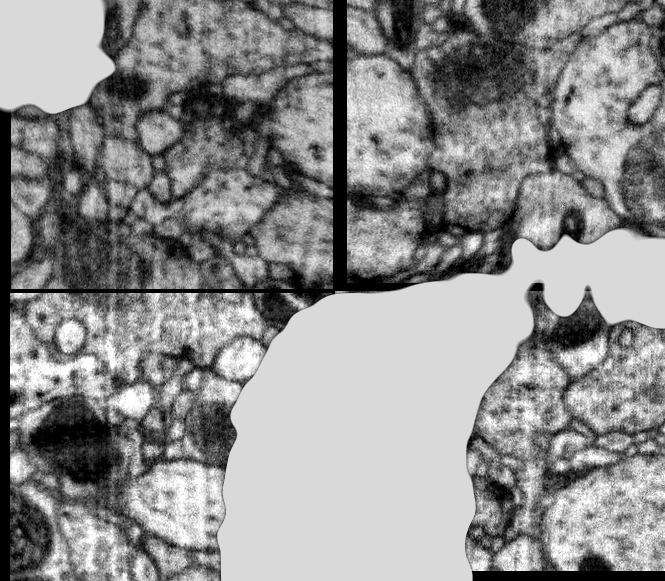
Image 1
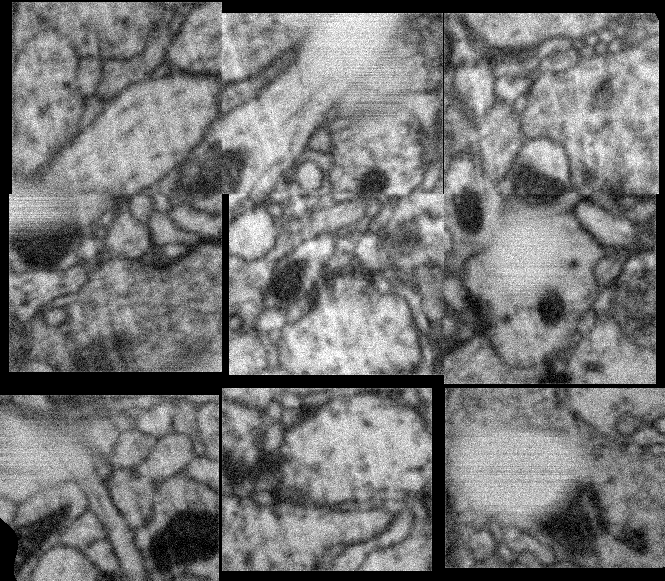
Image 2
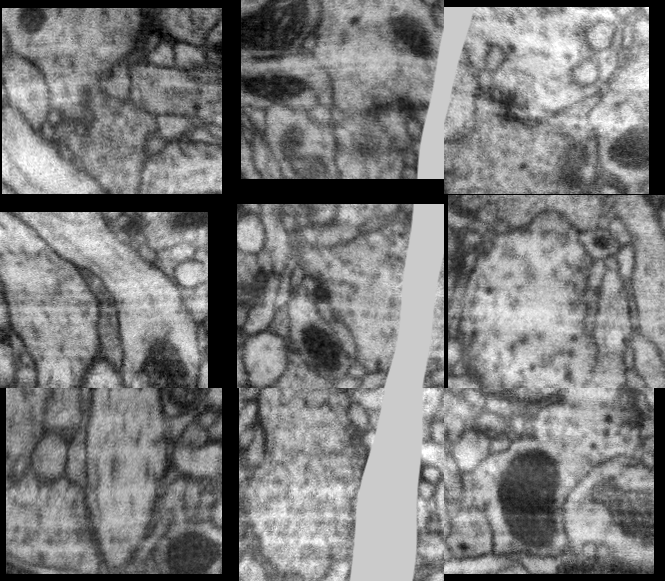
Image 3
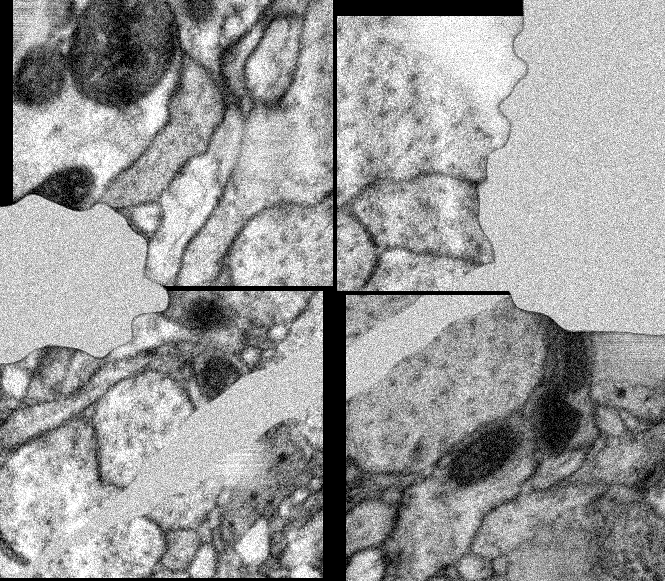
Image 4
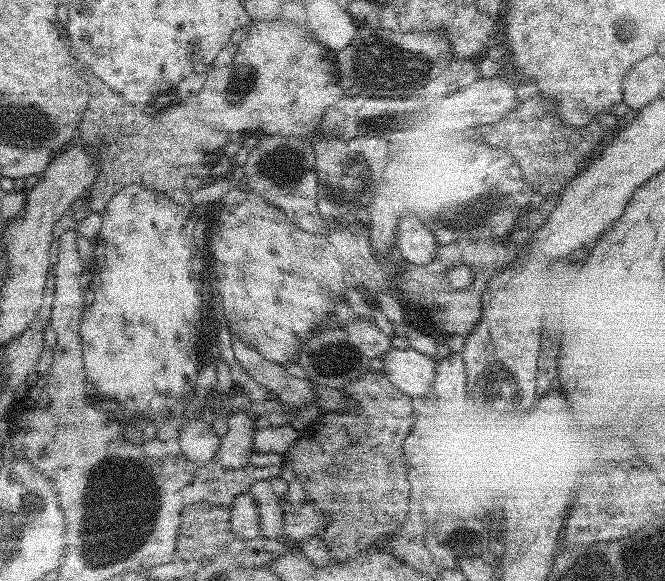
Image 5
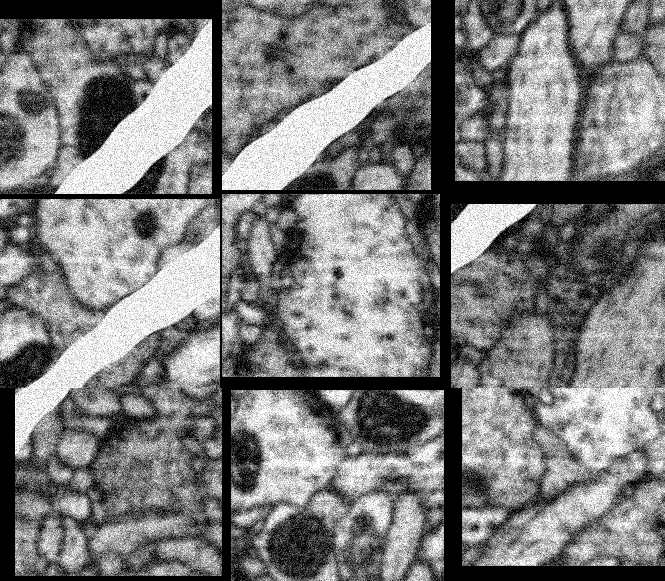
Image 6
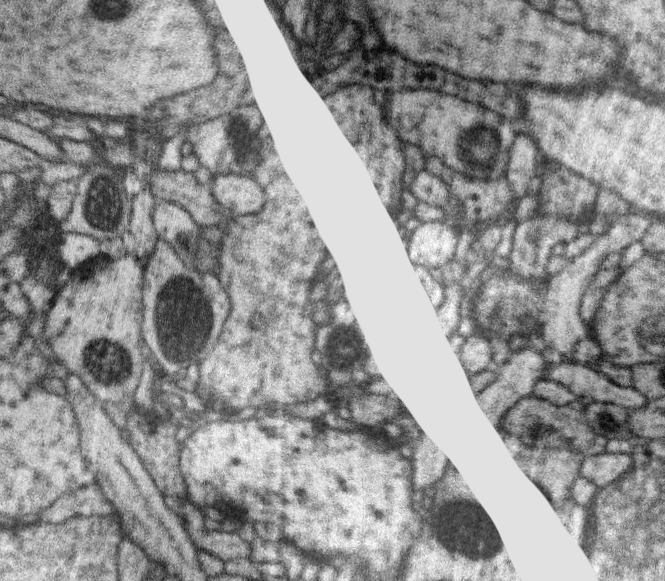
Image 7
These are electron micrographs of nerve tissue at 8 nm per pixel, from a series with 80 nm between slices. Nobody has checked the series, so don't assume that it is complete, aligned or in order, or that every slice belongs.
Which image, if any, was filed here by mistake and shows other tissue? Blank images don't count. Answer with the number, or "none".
4

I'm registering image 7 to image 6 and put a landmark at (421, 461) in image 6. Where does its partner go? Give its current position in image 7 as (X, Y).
(140, 177)

